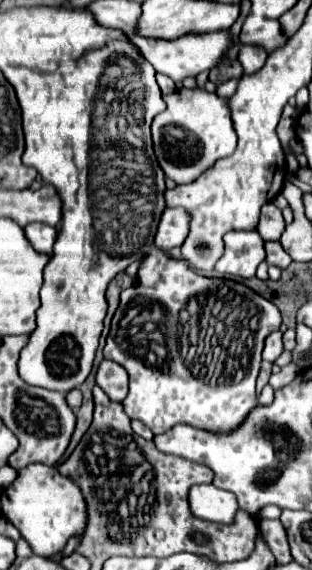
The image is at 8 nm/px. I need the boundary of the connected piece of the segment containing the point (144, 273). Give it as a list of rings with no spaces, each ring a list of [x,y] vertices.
[[[152,247],[150,255],[146,255],[140,263],[138,275],[136,275],[138,285],[132,287],[132,291],[122,291],[120,295],[120,305],[116,309],[116,317],[112,319],[112,333],[108,335],[106,347],[104,347],[104,359],[112,359],[116,363],[120,363],[128,375],[130,375],[130,391],[128,397],[122,401],[124,411],[130,419],[140,419],[144,425],[150,427],[150,431],[154,435],[164,433],[166,429],[170,429],[176,423],[188,423],[200,429],[210,429],[210,431],[230,431],[238,427],[238,421],[242,421],[242,417],[246,417],[246,413],[256,405],[256,377],[258,377],[258,369],[260,369],[260,361],[262,361],[262,349],[264,349],[264,339],[272,333],[278,331],[282,325],[282,315],[278,313],[278,307],[272,305],[272,301],[262,299],[258,293],[248,289],[248,297],[258,305],[260,309],[260,321],[258,321],[258,333],[254,333],[254,341],[252,341],[252,351],[250,357],[240,357],[238,365],[226,367],[222,369],[220,375],[208,377],[210,381],[214,379],[222,379],[224,375],[224,383],[204,383],[198,381],[198,377],[190,377],[190,369],[186,369],[186,365],[182,365],[182,357],[178,357],[178,341],[174,341],[174,321],[178,321],[178,309],[182,309],[182,305],[186,305],[186,301],[190,301],[190,297],[194,297],[194,293],[202,293],[202,289],[208,289],[210,285],[220,285],[224,283],[224,279],[218,277],[204,277],[200,273],[196,273],[194,269],[190,269],[182,259],[174,259],[170,257],[166,251]]]

